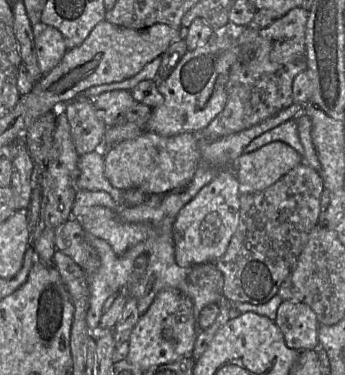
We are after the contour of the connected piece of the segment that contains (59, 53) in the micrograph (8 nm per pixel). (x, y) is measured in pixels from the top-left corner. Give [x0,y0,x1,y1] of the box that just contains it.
[34,26,68,76]

